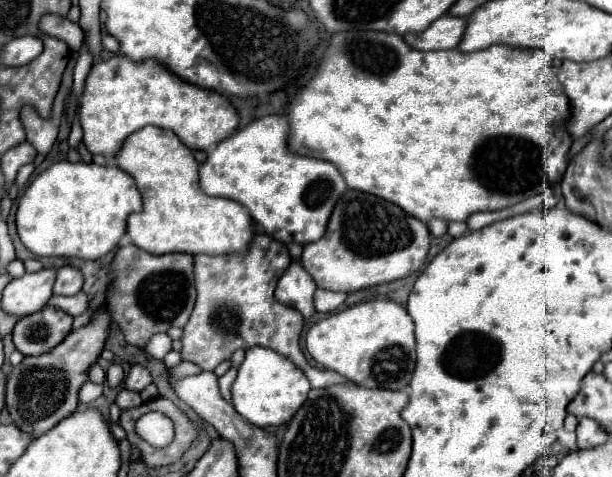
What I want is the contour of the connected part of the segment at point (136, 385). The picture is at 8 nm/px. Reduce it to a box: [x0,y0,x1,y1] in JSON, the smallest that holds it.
[125,363,151,391]

